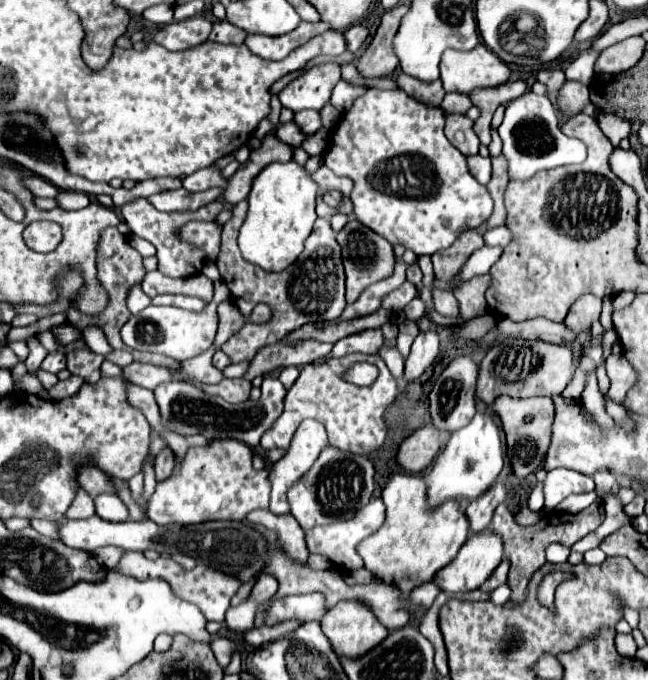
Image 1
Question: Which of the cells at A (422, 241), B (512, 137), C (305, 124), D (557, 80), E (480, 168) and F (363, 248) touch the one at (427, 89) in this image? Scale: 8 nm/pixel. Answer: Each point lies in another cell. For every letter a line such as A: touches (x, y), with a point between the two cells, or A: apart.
A: touches (416, 98)
B: apart
C: apart
D: apart
E: apart
F: apart

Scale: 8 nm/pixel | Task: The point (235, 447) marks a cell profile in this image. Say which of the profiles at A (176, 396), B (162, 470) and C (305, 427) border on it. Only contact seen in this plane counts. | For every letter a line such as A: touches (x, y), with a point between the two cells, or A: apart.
A: touches (232, 439)
B: touches (169, 475)
C: touches (270, 486)

